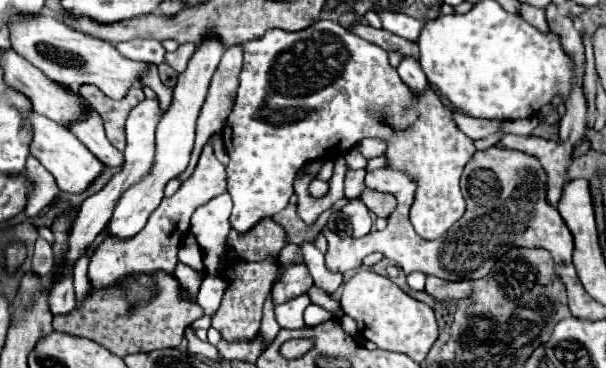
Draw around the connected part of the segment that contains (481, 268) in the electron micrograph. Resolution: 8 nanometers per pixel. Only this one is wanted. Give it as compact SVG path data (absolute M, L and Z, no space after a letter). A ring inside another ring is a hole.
M498 147L476 151L463 170L460 180L461 192L466 199L464 217L454 227L450 227L444 237L426 241L412 229L412 223L408 219L408 211L416 193L416 183L412 181L412 177L394 169L376 169L374 189L390 193L398 199L398 207L388 217L388 227L384 231L371 232L362 239L341 238L324 229L324 235L328 239L326 265L332 271L358 269L367 255L380 252L384 257L396 261L406 275L420 271L424 275L436 275L446 281L464 281L486 277L492 265L504 253L508 253L508 249L514 247L542 247L552 253L556 263L564 263L564 267L566 263L570 265L574 249L572 233L560 213L548 205L544 191L546 173L534 157Z

